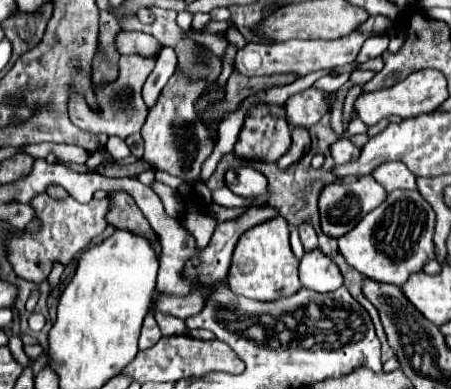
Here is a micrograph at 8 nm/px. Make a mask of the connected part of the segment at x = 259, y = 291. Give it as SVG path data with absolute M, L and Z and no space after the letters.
M278 215L266 223L252 227L240 237L232 257L232 267L228 273L228 285L232 293L248 299L256 299L256 301L274 301L274 299L282 299L298 293L298 289L302 287L298 279L300 261L290 249L288 235L290 235L288 223L284 217Z

